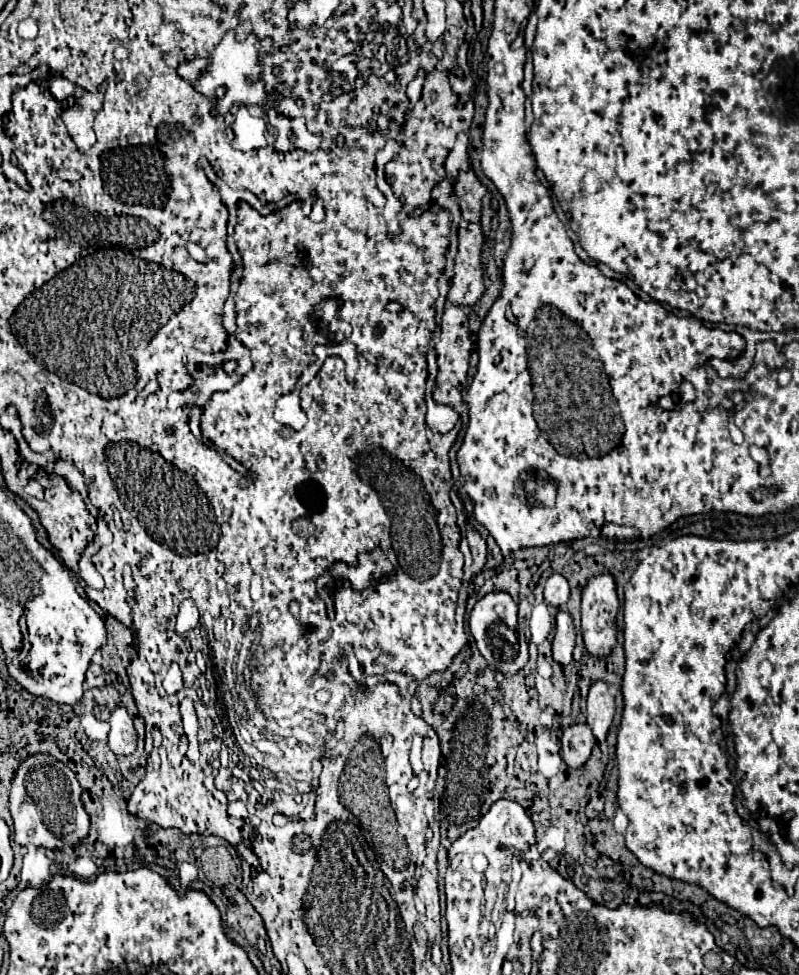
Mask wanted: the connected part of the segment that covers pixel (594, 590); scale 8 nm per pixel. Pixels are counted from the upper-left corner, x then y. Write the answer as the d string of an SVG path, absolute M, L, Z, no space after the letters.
M611 573L595 575L581 591L581 629L591 655L609 655L615 647L615 619L619 599Z

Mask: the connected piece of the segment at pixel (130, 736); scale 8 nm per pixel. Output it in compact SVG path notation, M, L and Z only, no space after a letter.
M121 707L121 723L113 723L113 743L109 743L111 751L117 755L129 755L137 747L137 733L133 727L133 719L127 709Z

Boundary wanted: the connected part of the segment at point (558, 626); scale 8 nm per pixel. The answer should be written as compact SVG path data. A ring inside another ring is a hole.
M559 611L555 617L555 637L553 637L553 659L561 665L573 661L575 649L575 625L567 611Z

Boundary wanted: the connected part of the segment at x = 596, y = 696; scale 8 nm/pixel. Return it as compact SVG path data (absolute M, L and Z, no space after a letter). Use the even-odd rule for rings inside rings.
M595 681L587 695L587 725L599 741L605 741L615 715L615 699L605 681Z

